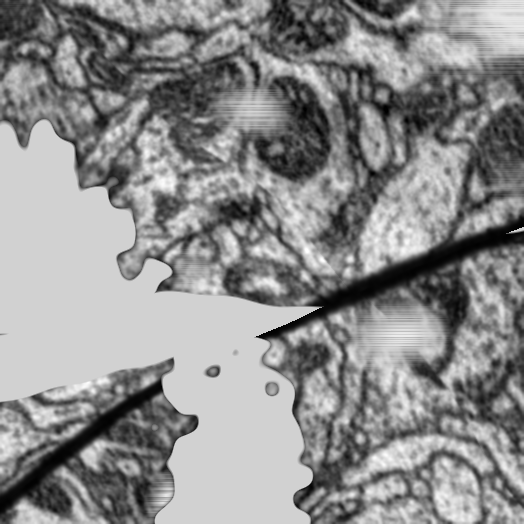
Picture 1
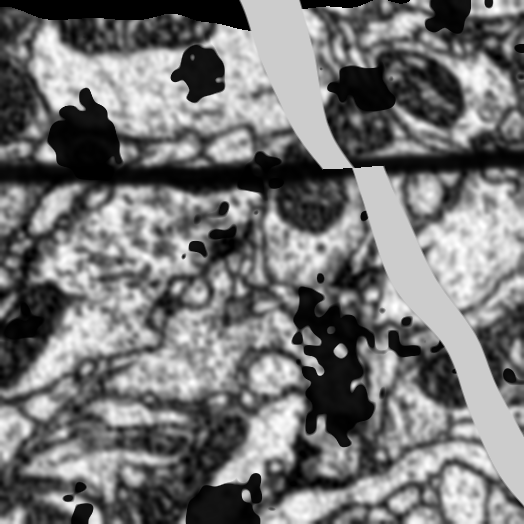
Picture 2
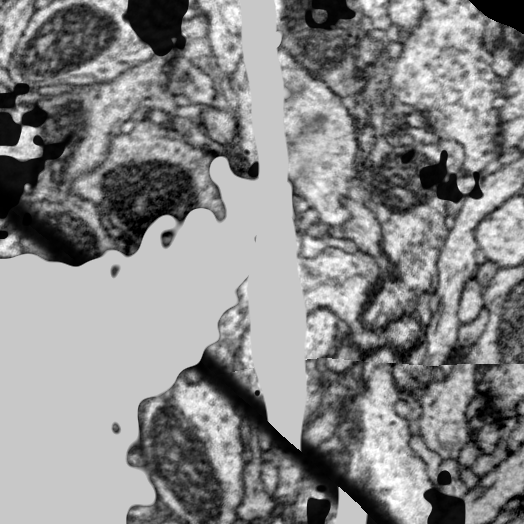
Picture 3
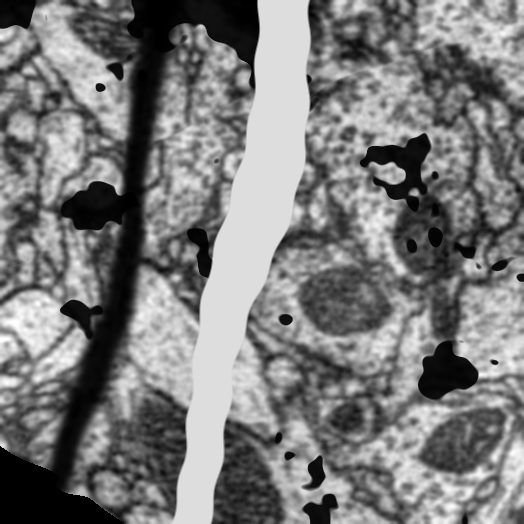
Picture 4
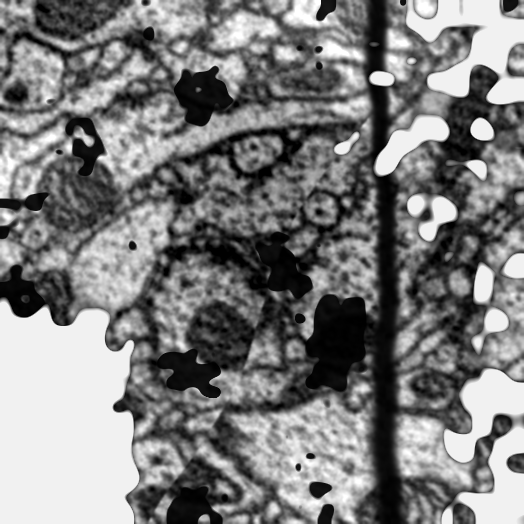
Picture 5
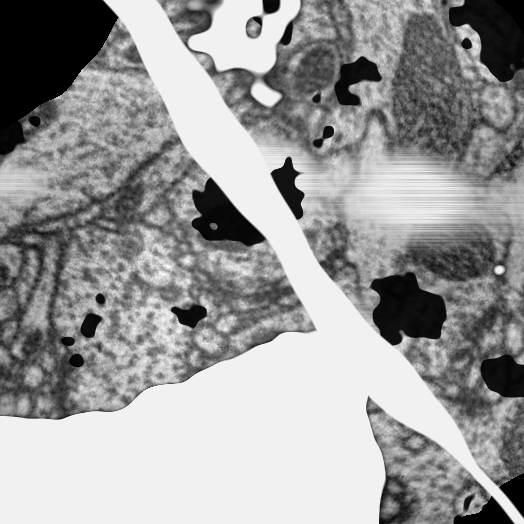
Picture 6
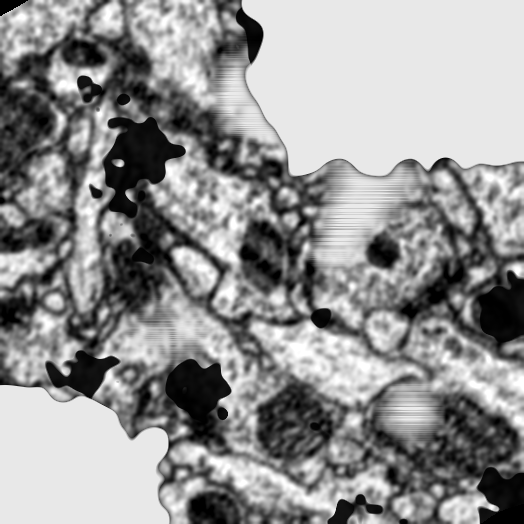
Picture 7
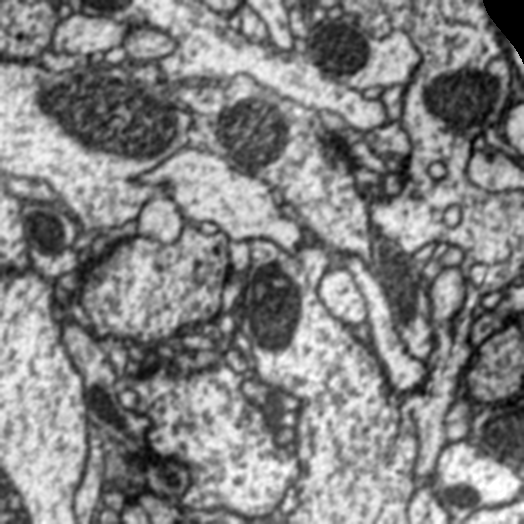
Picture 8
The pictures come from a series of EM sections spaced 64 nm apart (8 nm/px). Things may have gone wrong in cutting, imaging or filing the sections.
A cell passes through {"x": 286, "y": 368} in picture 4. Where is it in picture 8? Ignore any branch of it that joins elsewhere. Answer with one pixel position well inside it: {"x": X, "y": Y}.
{"x": 161, "y": 218}

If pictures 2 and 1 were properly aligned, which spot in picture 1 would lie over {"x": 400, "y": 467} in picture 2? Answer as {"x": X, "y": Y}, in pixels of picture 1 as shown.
{"x": 379, "y": 454}

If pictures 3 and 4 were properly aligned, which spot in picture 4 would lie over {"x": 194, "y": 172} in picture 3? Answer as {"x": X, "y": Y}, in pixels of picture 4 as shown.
{"x": 312, "y": 330}

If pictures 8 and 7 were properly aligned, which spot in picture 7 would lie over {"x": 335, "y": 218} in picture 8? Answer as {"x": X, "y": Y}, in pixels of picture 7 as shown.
{"x": 205, "y": 347}

